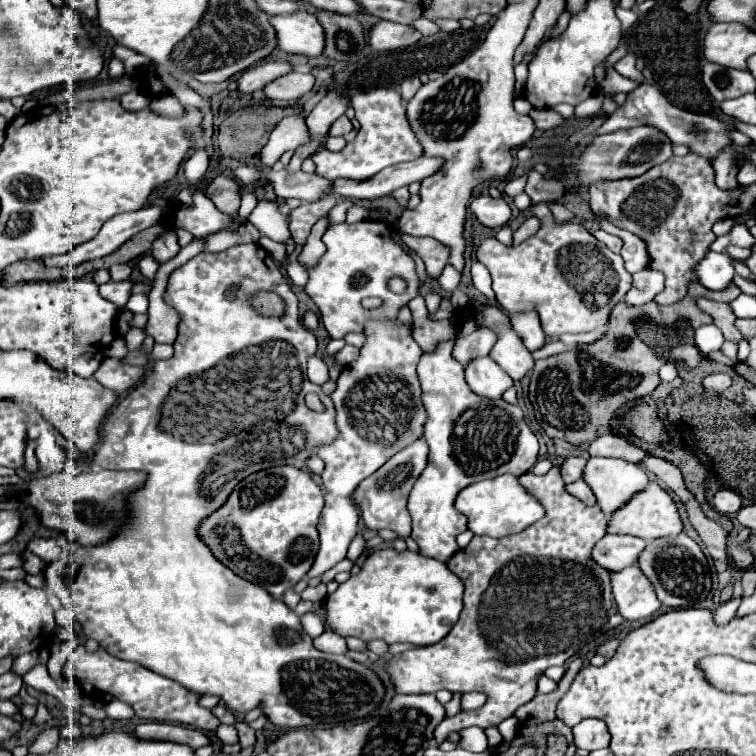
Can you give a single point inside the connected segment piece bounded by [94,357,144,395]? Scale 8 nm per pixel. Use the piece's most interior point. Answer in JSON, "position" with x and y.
{"position":[112,374]}

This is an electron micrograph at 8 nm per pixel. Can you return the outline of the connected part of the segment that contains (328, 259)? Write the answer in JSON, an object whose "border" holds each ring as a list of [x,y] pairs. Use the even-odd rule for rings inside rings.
{"border":[[[360,221],[360,223],[354,223],[354,225],[348,225],[348,223],[338,223],[338,225],[330,225],[330,227],[326,229],[326,233],[324,233],[324,237],[322,237],[322,241],[324,241],[324,245],[326,245],[326,253],[324,253],[324,255],[322,255],[322,257],[318,259],[318,263],[316,263],[314,267],[308,267],[308,269],[306,269],[306,271],[308,271],[308,283],[306,283],[306,287],[304,287],[304,289],[306,289],[306,293],[308,293],[310,297],[312,297],[312,301],[316,303],[316,307],[320,309],[320,321],[324,323],[324,327],[326,327],[326,331],[328,331],[328,335],[330,335],[332,339],[342,339],[342,337],[344,337],[346,333],[350,333],[350,331],[356,331],[356,333],[360,333],[360,331],[362,331],[362,327],[364,327],[364,321],[366,321],[366,319],[370,317],[370,313],[372,313],[372,319],[394,319],[394,317],[398,315],[398,309],[400,309],[402,305],[408,305],[408,301],[410,301],[412,297],[416,297],[416,287],[418,287],[418,275],[416,275],[416,271],[414,271],[414,261],[412,261],[412,259],[410,259],[410,257],[408,257],[408,255],[404,253],[404,249],[402,249],[400,245],[396,245],[396,243],[394,243],[394,241],[390,239],[390,231],[388,231],[388,223],[384,223],[384,221]],[[392,277],[400,277],[400,279],[404,279],[404,281],[406,281],[406,291],[404,291],[402,295],[396,295],[396,293],[392,293],[392,291],[390,291],[390,287],[388,287],[388,281],[390,281]],[[364,297],[382,297],[382,301],[384,301],[384,305],[382,305],[382,309],[384,309],[384,313],[382,313],[382,315],[374,315],[374,311],[370,311],[370,313],[368,313],[366,309],[362,309],[362,305],[360,305],[360,301],[362,301]]]}

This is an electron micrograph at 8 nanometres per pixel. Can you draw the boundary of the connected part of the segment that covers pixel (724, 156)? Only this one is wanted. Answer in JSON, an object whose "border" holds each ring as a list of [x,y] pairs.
{"border":[[[728,147],[724,153],[720,153],[712,163],[714,163],[714,169],[716,169],[716,185],[724,191],[732,191],[738,187],[736,183],[736,173],[738,173],[738,167],[734,165],[734,159],[736,157],[742,157],[742,155],[748,155],[748,149],[744,147]]]}

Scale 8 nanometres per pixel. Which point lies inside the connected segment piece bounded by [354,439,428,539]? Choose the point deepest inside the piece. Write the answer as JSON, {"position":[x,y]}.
{"position":[382,497]}

